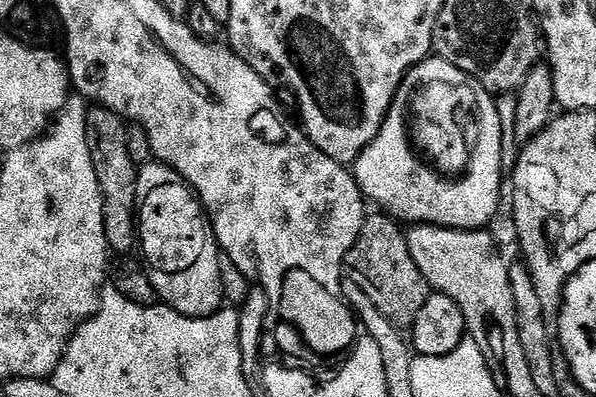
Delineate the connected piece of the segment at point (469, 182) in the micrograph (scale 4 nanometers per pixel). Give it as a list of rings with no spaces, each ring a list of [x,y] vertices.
[[[432,55],[425,58],[421,63],[417,63],[404,73],[403,82],[397,87],[393,103],[381,123],[381,131],[371,143],[359,153],[353,166],[355,181],[359,184],[360,191],[363,192],[364,198],[368,202],[376,201],[380,210],[386,211],[390,216],[398,219],[403,223],[411,225],[440,225],[446,229],[482,229],[488,228],[487,224],[495,217],[495,212],[499,209],[499,188],[502,187],[503,181],[499,178],[499,172],[503,169],[503,144],[501,143],[501,115],[495,106],[496,98],[488,93],[486,89],[480,87],[472,81],[466,73],[463,73],[453,63],[449,63],[444,57]]]

